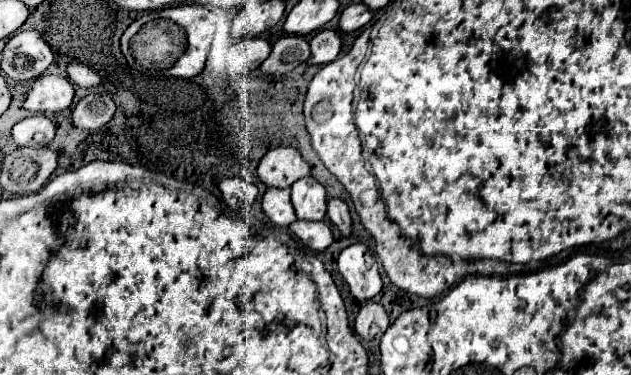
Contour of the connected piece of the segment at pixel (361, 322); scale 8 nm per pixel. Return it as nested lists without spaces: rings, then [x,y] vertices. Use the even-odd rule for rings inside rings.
[[[368,301],[360,307],[354,323],[354,331],[362,339],[374,339],[380,337],[390,325],[390,319],[380,303]]]

